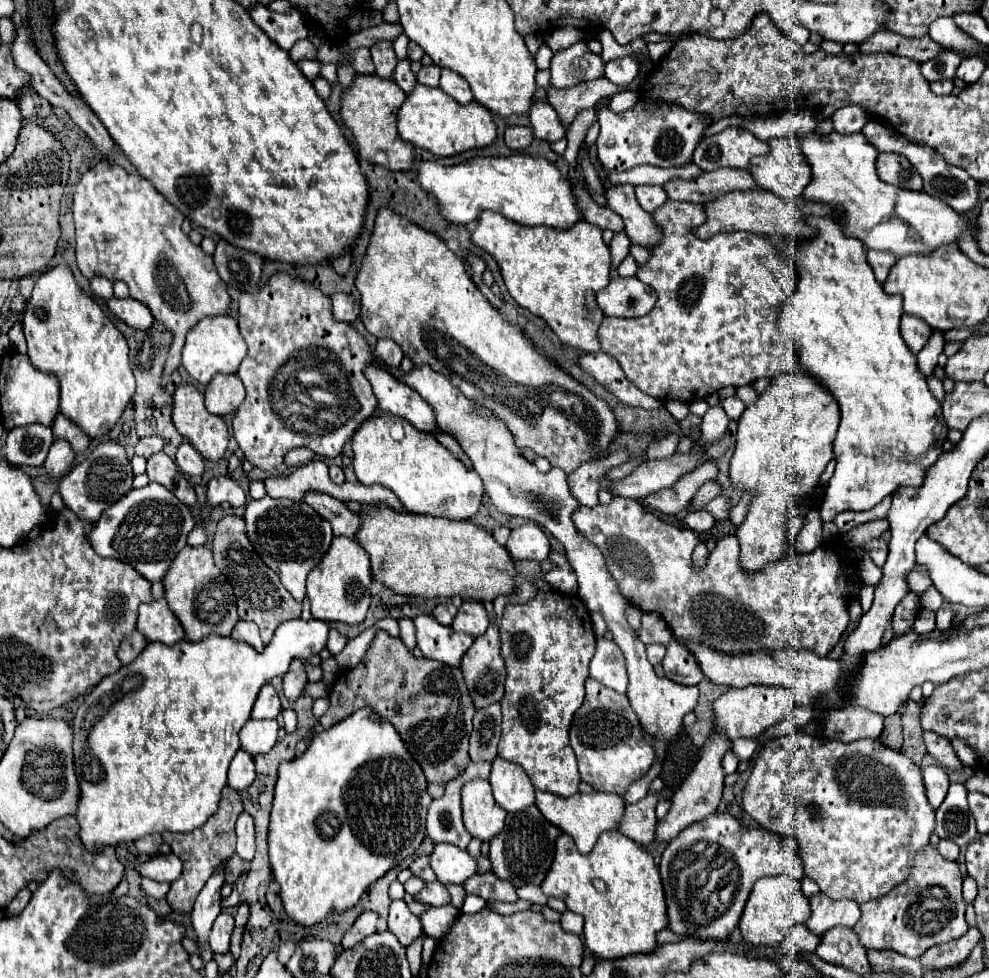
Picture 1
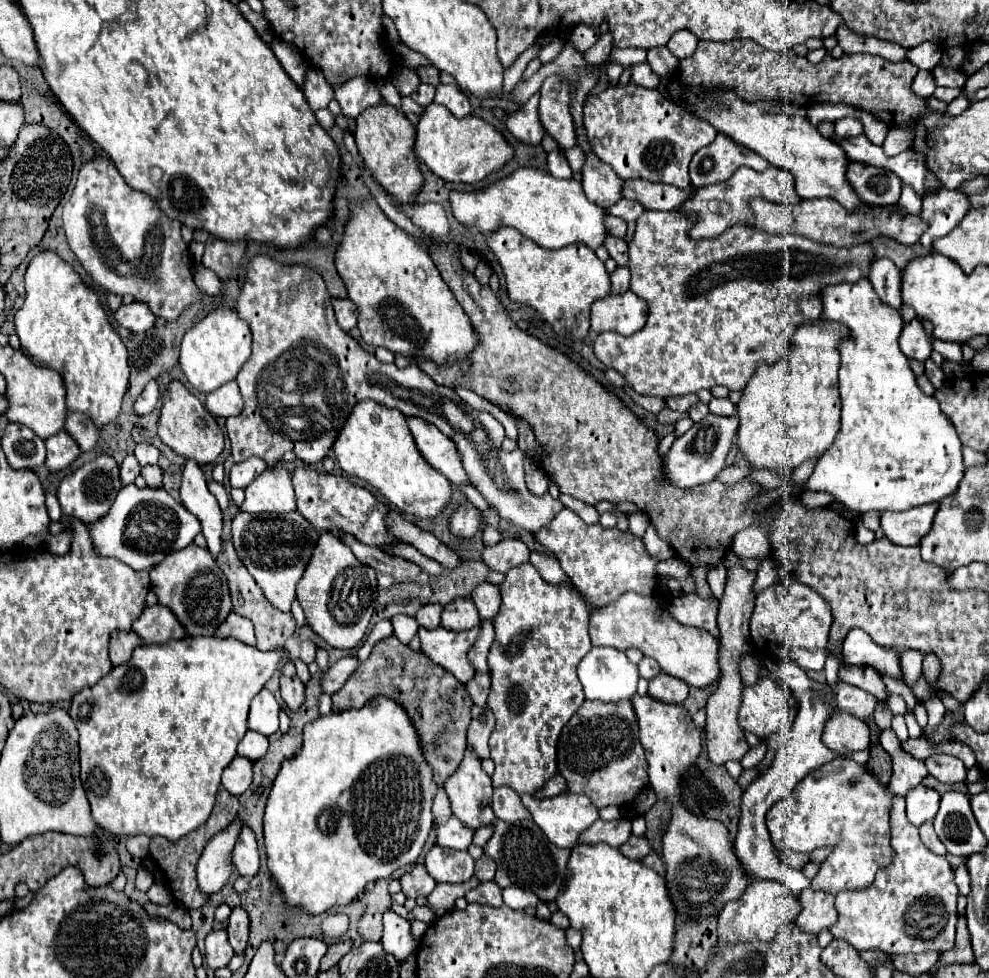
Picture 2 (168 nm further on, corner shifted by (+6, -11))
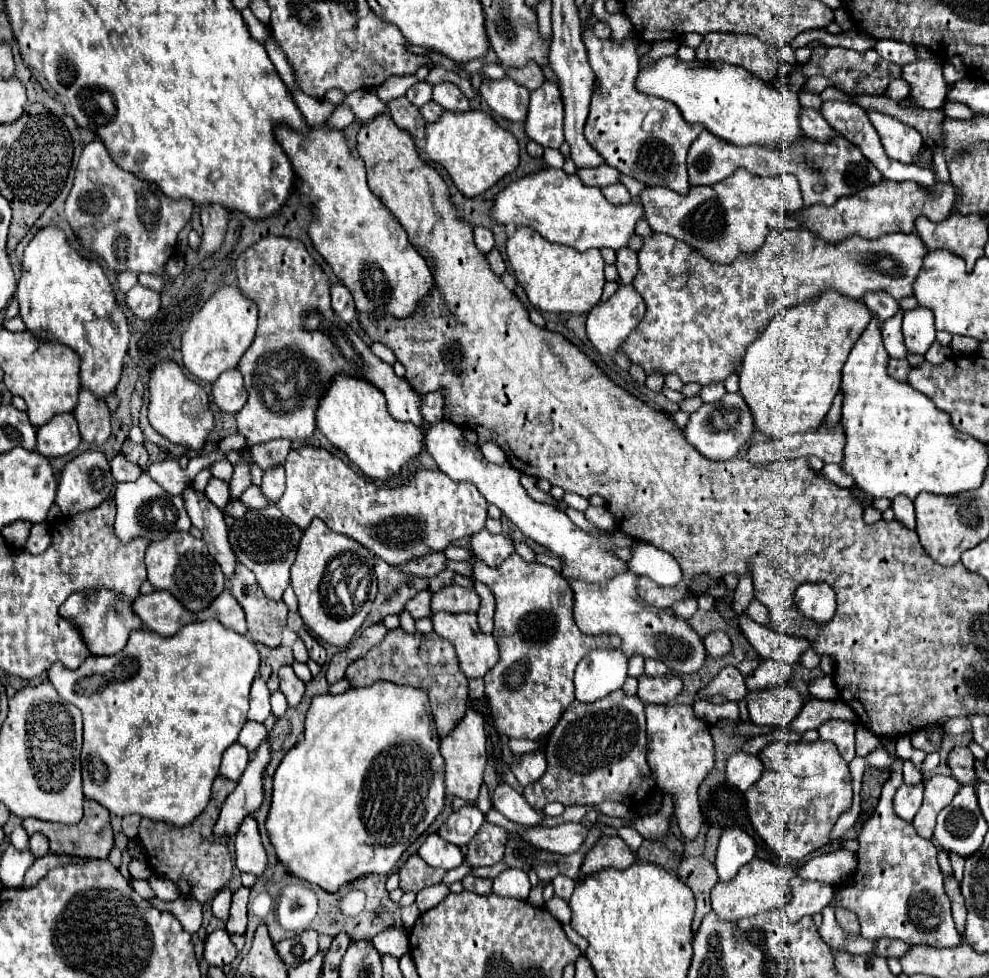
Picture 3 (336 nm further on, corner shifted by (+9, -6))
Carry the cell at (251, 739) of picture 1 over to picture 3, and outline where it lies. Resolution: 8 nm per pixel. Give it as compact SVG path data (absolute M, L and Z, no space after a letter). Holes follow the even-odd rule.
M246 721L246 725L242 727L240 735L238 735L238 743L242 743L250 753L254 753L258 749L258 745L266 739L268 731L262 723L252 723L252 721Z

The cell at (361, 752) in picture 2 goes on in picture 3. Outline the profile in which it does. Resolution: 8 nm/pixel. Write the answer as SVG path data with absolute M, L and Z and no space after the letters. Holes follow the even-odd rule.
M378 681L368 687L360 689L348 689L346 693L340 695L316 695L308 715L306 715L306 727L304 727L304 741L294 745L278 765L274 773L274 793L272 793L272 805L266 821L266 829L270 835L270 841L276 849L276 855L282 863L288 865L288 871L306 883L318 885L320 889L328 893L336 893L342 885L352 883L360 875L366 873L390 873L400 855L406 851L410 843L414 843L438 817L438 813L444 809L446 803L446 793L444 793L444 759L440 755L440 739L436 733L436 725L430 713L430 703L428 703L428 693L424 689L416 689L410 685L396 685L388 681Z

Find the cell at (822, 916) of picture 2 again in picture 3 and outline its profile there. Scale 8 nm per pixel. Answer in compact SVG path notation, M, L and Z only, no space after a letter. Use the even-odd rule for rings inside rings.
M792 877L790 889L792 889L792 899L784 907L784 915L788 921L798 921L804 915L816 915L832 899L832 885L822 881Z

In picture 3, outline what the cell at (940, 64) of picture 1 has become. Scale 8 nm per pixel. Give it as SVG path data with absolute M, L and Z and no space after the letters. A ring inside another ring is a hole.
M894 79L894 81L890 81L888 89L884 91L884 95L890 97L890 99L894 99L894 101L902 101L902 99L906 99L908 93L910 93L910 89L906 89L906 81L902 81L902 79Z

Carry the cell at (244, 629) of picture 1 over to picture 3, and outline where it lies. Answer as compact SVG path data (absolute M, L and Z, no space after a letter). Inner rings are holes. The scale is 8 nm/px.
M224 589L206 609L202 609L196 615L198 621L206 619L218 619L226 629L232 629L236 633L246 633L246 621L244 621L244 609L242 605L230 595L228 589Z

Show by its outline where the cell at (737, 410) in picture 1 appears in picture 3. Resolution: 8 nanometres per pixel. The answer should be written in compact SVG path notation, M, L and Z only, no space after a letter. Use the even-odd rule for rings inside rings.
M708 383L700 389L700 397L704 403L710 403L710 401L718 401L718 397L722 397L722 393L726 393L724 389L724 383Z

